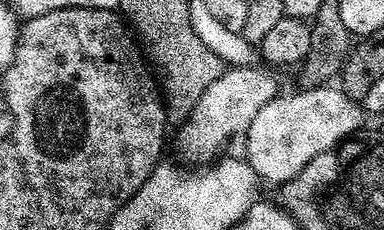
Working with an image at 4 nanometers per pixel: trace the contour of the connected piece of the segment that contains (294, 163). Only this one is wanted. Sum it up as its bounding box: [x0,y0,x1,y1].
[246,85,366,185]

